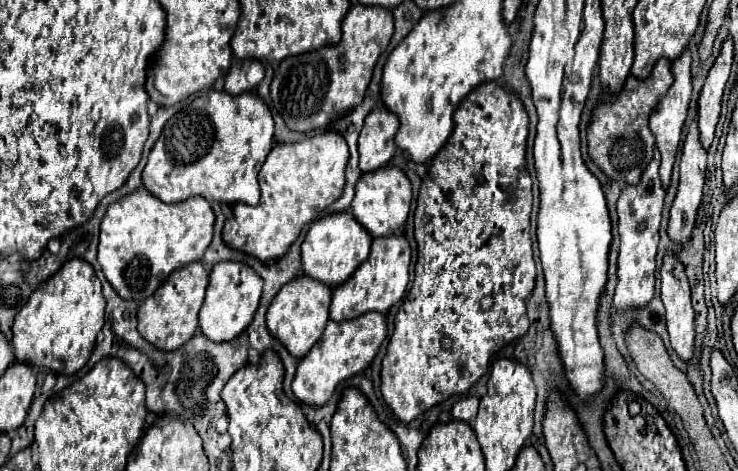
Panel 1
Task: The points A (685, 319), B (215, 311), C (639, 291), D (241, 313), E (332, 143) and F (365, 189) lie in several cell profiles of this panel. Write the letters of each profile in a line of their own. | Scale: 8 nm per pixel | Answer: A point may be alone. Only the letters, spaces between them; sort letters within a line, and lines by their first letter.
A
B D
C
E
F

